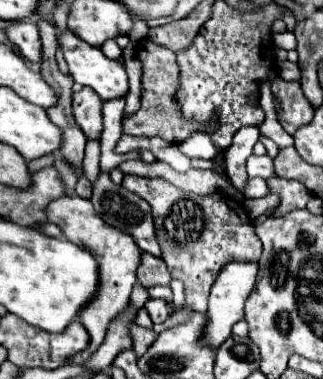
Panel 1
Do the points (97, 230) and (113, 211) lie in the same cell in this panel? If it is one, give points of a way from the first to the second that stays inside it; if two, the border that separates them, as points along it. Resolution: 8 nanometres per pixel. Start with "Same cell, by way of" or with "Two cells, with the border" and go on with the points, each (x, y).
Two cells, with the border (91, 199), (92, 204), (97, 207), (99, 217), (111, 227), (131, 235), (142, 252)

